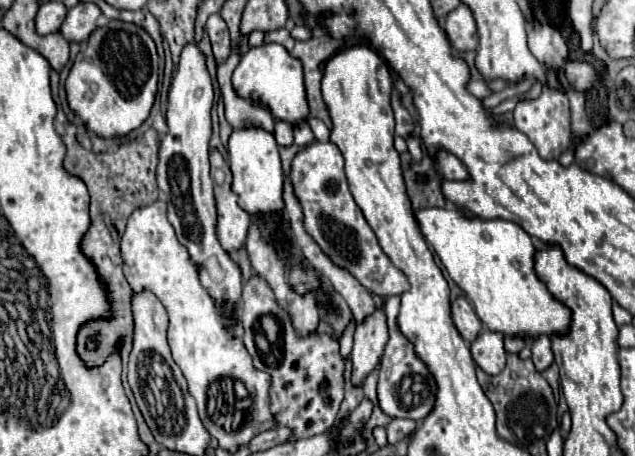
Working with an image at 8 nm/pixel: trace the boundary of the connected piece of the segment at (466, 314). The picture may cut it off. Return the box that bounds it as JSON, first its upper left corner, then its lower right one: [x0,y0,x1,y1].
[453,295,481,343]

